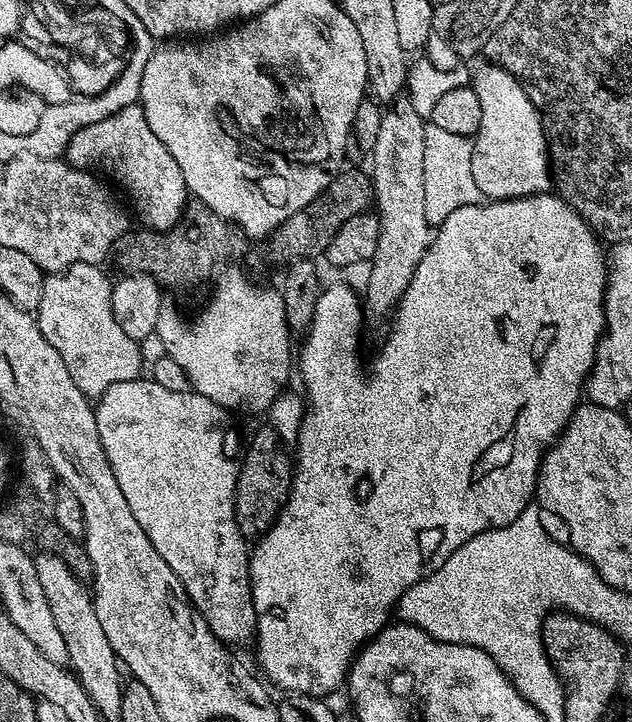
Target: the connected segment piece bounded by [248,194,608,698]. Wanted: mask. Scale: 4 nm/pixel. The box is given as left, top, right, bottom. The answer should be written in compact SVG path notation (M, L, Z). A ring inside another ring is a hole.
M559 194L518 196L514 200L493 200L491 202L462 206L458 210L454 210L454 214L450 214L450 218L446 218L446 222L442 222L435 229L432 242L428 245L422 262L418 262L418 270L414 270L414 278L410 278L410 286L406 286L404 296L400 299L400 303L391 317L391 320L393 319L392 329L388 332L388 341L385 342L384 349L380 352L380 357L373 362L372 373L369 376L364 373L364 368L360 365L361 297L358 295L358 292L355 292L352 288L347 288L344 284L332 284L329 288L327 285L321 291L318 304L314 306L314 318L310 322L308 331L303 333L302 336L304 345L301 348L299 345L298 348L298 376L300 372L301 378L304 379L304 390L302 389L302 392L306 397L306 407L300 432L294 443L296 454L294 452L294 471L292 473L288 500L276 516L276 520L269 526L267 532L263 533L255 541L255 544L257 543L256 548L254 544L248 558L248 573L252 583L252 601L256 611L256 634L254 637L256 660L260 663L261 670L268 675L270 683L277 684L280 688L285 688L283 691L288 694L327 697L329 695L327 692L332 692L339 684L341 687L345 683L348 669L351 668L352 661L355 660L357 652L372 637L377 636L386 627L390 620L388 615L391 612L393 615L394 609L399 605L402 594L406 594L406 590L410 586L414 586L418 581L426 579L430 574L434 574L434 570L438 570L438 566L442 566L442 562L446 562L446 558L450 558L450 554L454 554L454 550L458 550L458 546L470 542L470 538L474 538L486 530L510 526L510 522L514 522L514 518L518 518L518 514L522 514L530 507L536 495L536 479L540 469L540 458L553 441L556 440L556 437L564 431L564 427L570 422L577 404L581 403L584 381L587 380L588 372L592 368L592 363L596 357L596 347L600 345L600 338L604 335L604 287L608 285L608 265L606 263L606 248L603 248L600 244L603 244L601 237L592 231L592 227Z

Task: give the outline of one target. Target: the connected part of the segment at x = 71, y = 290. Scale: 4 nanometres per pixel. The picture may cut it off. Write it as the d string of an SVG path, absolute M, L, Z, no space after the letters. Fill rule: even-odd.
M75 264L61 272L53 272L45 275L42 286L42 298L34 310L34 315L46 342L58 350L62 357L62 363L70 372L70 378L82 394L89 398L98 398L114 382L126 382L135 380L141 375L140 372L140 348L141 345L118 322L118 318L112 309L112 285L113 281L108 280L104 273L105 269L98 264Z

